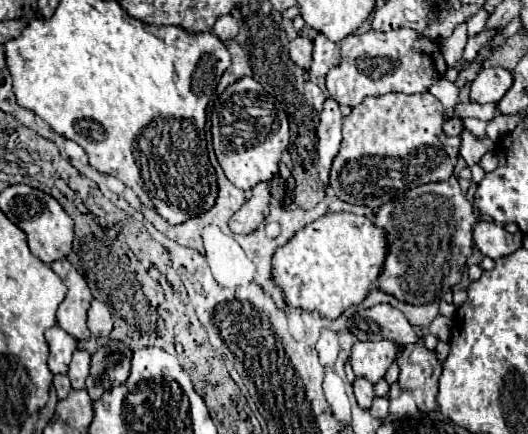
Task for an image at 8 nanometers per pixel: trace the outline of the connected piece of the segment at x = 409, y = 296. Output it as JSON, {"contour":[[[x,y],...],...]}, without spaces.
{"contour":[[[455,176],[439,184],[423,184],[403,198],[377,208],[375,226],[385,230],[387,256],[377,288],[407,304],[429,304],[461,282],[467,258],[473,252],[471,230],[477,224],[475,208],[465,198]]]}

